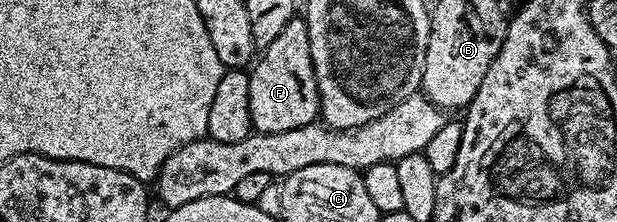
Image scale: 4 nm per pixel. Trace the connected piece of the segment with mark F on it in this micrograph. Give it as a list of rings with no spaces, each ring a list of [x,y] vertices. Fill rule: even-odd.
[[[305,18],[290,19],[288,25],[284,25],[284,29],[276,36],[276,41],[261,48],[248,74],[248,107],[257,134],[288,133],[288,129],[300,129],[319,118],[322,106]]]

